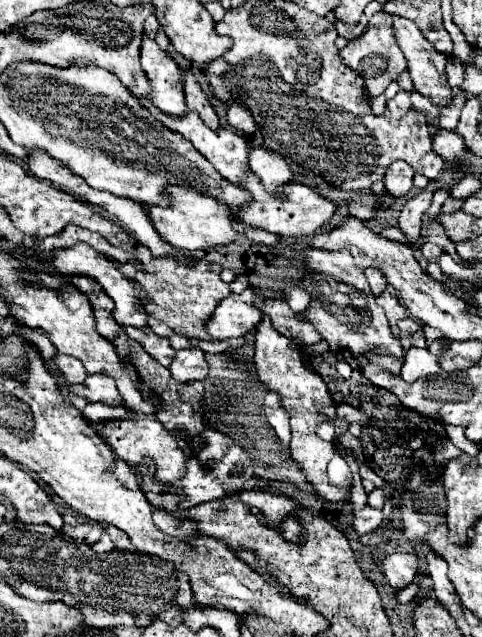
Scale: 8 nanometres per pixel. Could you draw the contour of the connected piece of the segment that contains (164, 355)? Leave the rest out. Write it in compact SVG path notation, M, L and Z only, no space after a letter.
M123 327L123 331L125 331L131 339L139 341L139 343L145 347L145 351L147 351L155 361L159 361L163 367L169 367L169 363L171 363L171 359L173 359L173 355L175 355L175 349L169 345L167 339L157 337L155 333L153 333L153 335L145 335L141 329L135 329L135 327Z

